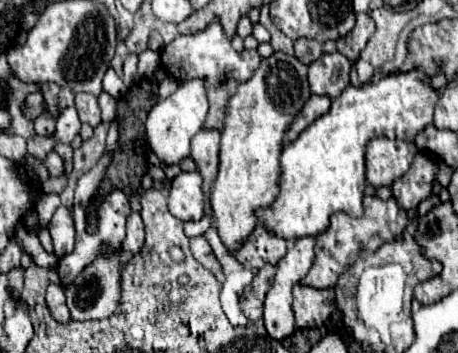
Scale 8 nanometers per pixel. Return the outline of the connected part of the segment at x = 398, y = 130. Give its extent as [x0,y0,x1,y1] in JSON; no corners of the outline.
[258,69,440,239]

